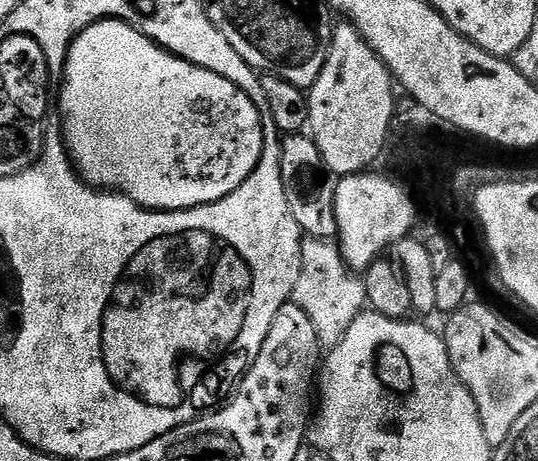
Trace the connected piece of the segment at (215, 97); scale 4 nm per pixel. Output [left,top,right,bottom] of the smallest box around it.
[61,19,263,211]

